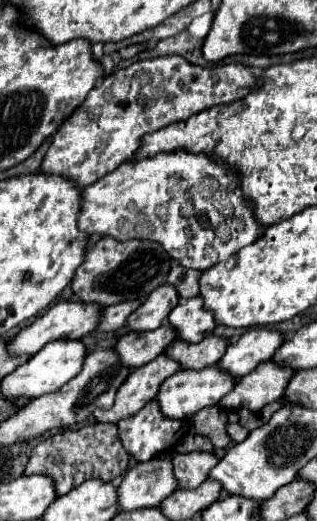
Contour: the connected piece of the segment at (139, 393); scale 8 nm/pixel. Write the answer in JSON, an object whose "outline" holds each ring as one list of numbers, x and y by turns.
{"outline":[[159,355,151,363,133,369,133,373,119,387,113,407,97,409,97,413,93,413,93,417,99,423,117,423,125,417,135,415,143,405,147,405,151,399,157,397,161,383,179,369,181,369,181,365,177,365,177,361,173,361,165,355]]}

